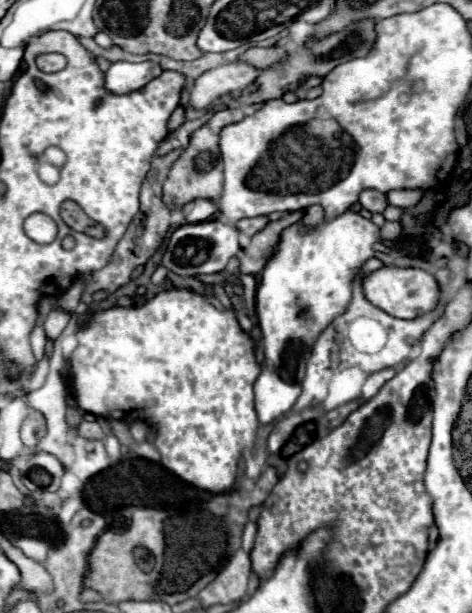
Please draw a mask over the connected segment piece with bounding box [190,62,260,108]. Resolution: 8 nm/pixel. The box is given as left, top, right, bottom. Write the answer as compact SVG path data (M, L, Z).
M232 62L204 72L190 92L194 108L206 108L214 98L230 92L242 92L258 78L260 70L246 62Z

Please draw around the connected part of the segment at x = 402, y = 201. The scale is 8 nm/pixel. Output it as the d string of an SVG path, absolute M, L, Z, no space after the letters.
M390 190L386 194L388 202L392 206L398 206L398 208L410 208L410 206L416 206L418 200L422 198L422 192L420 190Z

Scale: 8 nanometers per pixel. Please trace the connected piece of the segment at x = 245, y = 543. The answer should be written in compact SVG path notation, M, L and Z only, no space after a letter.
M248 522L248 524L246 524L246 528L244 528L244 536L242 536L242 548L244 548L246 552L250 552L250 550L254 548L256 532L258 532L256 522Z

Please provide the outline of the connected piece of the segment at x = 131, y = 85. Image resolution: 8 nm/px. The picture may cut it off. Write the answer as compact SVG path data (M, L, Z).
M146 60L146 62L114 62L110 70L106 72L106 88L114 94L130 94L140 88L144 88L150 80L158 78L164 70L158 68L158 64Z

